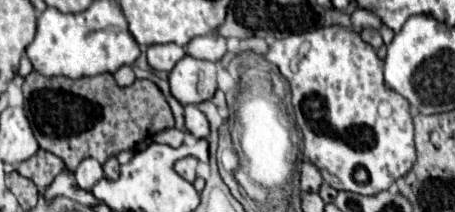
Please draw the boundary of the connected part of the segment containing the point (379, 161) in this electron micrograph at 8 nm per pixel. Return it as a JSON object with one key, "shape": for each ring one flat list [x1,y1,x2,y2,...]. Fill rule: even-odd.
{"shape":[[332,24,302,34,290,34,288,38,276,38,268,44,264,58,266,62,278,66,280,74,290,84,296,122,304,132,304,158,320,170,324,182,328,182,334,190,372,196,388,190,398,178,410,172,416,162,410,102,386,86,382,76,384,60,360,38,356,30],[360,170,364,172,364,178,358,178]]}

